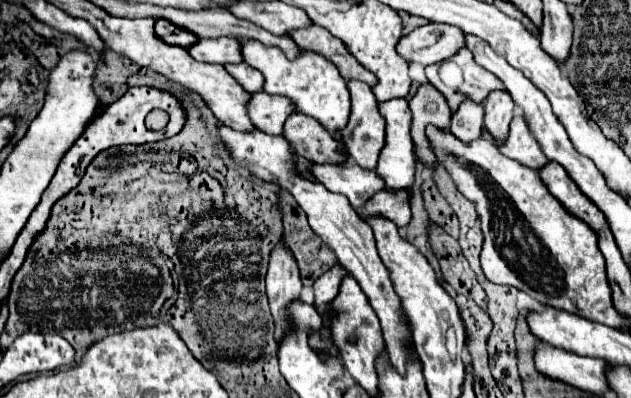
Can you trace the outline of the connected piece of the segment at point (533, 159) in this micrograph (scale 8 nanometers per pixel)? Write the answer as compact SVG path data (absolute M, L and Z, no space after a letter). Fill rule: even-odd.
M513 117L511 129L509 129L509 139L505 141L505 147L499 147L499 151L535 171L543 169L549 163L549 159L545 159L545 153L541 151L539 143L533 139L523 117Z

